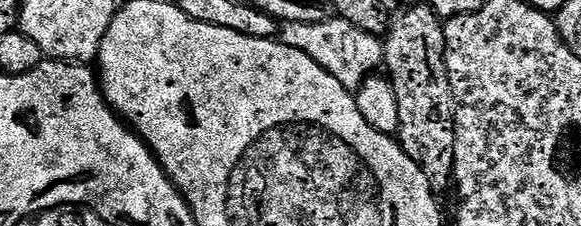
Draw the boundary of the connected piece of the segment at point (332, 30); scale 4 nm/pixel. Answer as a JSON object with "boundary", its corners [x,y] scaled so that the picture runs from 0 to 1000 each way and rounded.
{"boundary":[[[570,80],[565,106],[535,102],[509,102],[503,119],[509,124],[496,150],[492,190],[508,230],[520,235],[537,279],[554,301],[585,389],[592,398],[616,394],[640,332],[637,319],[645,296],[651,305],[657,288],[659,199],[651,164],[637,159],[632,142],[623,142],[601,97],[582,80]]]}

